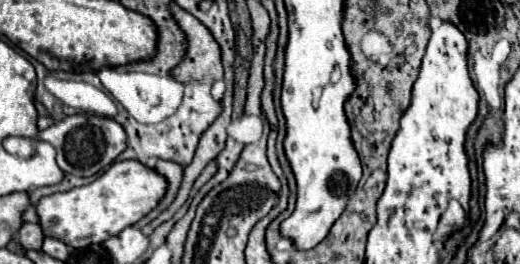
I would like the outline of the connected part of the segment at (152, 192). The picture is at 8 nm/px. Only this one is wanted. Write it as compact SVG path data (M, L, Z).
M139 160L113 162L109 170L91 184L41 198L37 204L39 224L45 236L59 238L73 248L101 244L110 237L117 236L123 228L133 226L143 216L147 216L163 200L167 186L169 184L163 174L147 168Z

